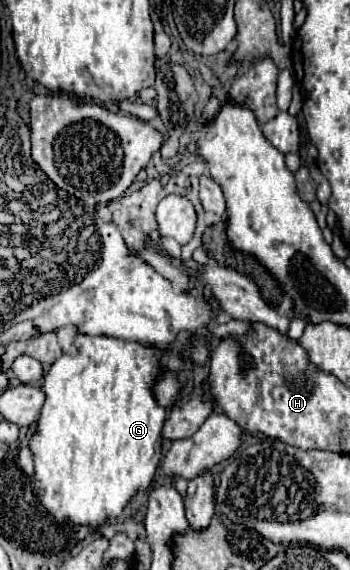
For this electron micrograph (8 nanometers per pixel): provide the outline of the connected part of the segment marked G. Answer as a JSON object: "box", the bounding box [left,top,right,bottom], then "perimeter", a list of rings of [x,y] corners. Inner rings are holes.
{"box":[31,332,171,526],"perimeter":[[[77,332],[75,336],[75,346],[77,346],[77,354],[63,354],[61,358],[57,358],[53,362],[53,366],[49,368],[49,372],[43,378],[43,392],[47,396],[39,422],[37,422],[37,430],[31,438],[31,452],[35,458],[35,478],[37,482],[43,486],[45,494],[39,496],[41,504],[59,520],[65,522],[75,522],[75,524],[89,524],[89,526],[99,526],[105,520],[113,520],[121,514],[121,510],[129,504],[129,500],[139,492],[145,490],[157,470],[157,464],[161,460],[161,446],[163,446],[163,424],[167,420],[167,410],[163,406],[157,404],[155,394],[153,394],[153,386],[155,382],[163,376],[163,372],[167,370],[167,362],[171,358],[171,354],[167,350],[161,350],[157,346],[151,344],[139,344],[139,342],[127,342],[127,340],[119,340],[119,338],[109,338],[109,336],[87,336],[83,332]]]}

